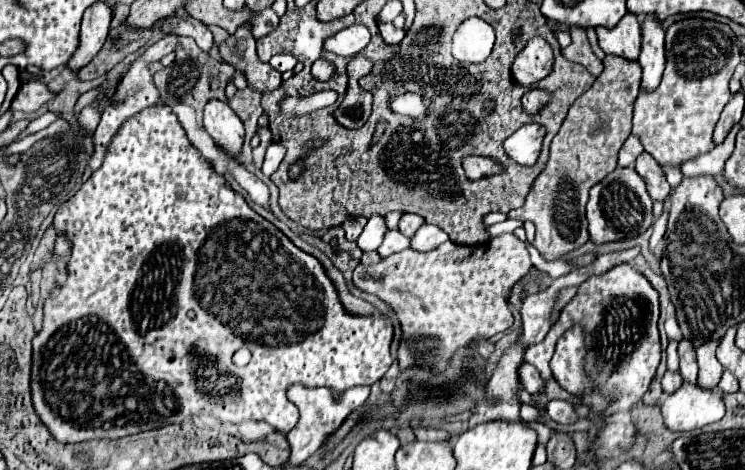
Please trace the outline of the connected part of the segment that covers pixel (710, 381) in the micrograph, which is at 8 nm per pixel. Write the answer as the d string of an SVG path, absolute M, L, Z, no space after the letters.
M708 342L704 346L700 346L698 352L698 386L704 386L704 390L712 390L716 388L716 384L720 382L720 376L724 372L722 364L716 360L716 346L718 342Z

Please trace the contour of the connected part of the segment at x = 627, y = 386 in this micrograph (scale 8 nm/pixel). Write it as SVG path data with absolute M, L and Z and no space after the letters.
M616 264L608 272L582 282L578 294L560 312L558 322L550 328L544 342L528 346L528 350L524 352L524 360L540 372L546 384L542 392L532 394L534 404L546 406L546 402L560 398L572 402L574 406L580 406L582 398L576 394L568 394L564 388L560 388L550 370L550 358L554 354L558 338L566 330L580 326L584 332L586 350L590 350L584 358L584 370L592 378L594 388L604 398L608 398L608 406L602 412L606 412L606 416L628 412L638 400L642 400L660 362L660 338L656 326L658 314L658 292L632 264Z

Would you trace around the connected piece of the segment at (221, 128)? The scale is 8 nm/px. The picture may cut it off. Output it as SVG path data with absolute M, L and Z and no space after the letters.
M212 98L212 102L204 106L204 128L216 144L226 148L234 156L240 154L244 126L240 118L232 114L232 108L226 102L218 102L218 98Z

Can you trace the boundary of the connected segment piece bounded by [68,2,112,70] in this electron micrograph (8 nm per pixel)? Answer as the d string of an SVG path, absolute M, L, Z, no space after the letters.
M96 2L84 12L80 46L74 52L74 56L68 60L68 66L72 70L84 68L98 54L98 50L106 42L110 22L112 22L112 6L108 6L108 2Z

